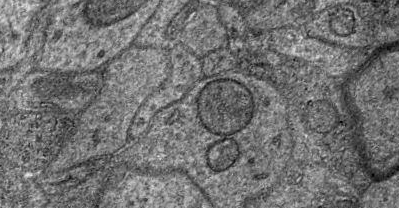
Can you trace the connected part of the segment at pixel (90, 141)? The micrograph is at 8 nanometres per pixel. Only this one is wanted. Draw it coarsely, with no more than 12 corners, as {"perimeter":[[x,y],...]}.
{"perimeter":[[132,45],[42,172],[109,158],[164,84],[169,47]]}

